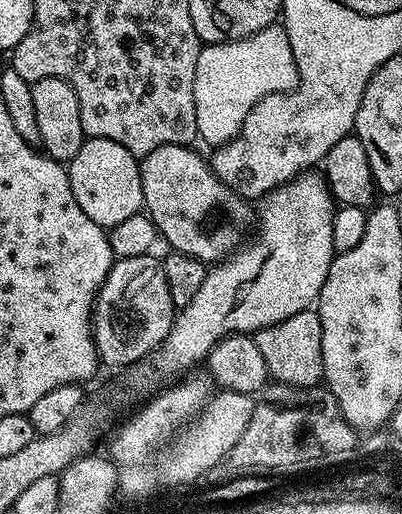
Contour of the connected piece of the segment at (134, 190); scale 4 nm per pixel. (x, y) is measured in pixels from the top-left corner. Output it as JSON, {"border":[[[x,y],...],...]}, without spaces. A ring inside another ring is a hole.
{"border":[[[85,137],[82,148],[78,148],[78,156],[67,163],[66,169],[78,208],[82,208],[94,224],[110,228],[141,213],[144,197],[140,163],[133,154],[126,152],[126,148],[122,148],[122,144],[114,144],[114,140],[105,138]]]}

